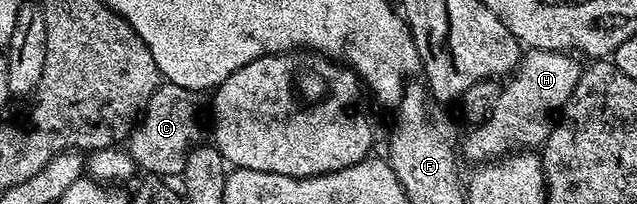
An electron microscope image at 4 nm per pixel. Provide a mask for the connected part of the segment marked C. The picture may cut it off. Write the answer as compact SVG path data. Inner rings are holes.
M162 82L155 94L151 94L139 123L127 137L127 153L138 169L154 172L157 178L180 177L184 173L185 159L197 136L197 111L201 108L201 100L197 96L200 95L194 89L168 82Z

